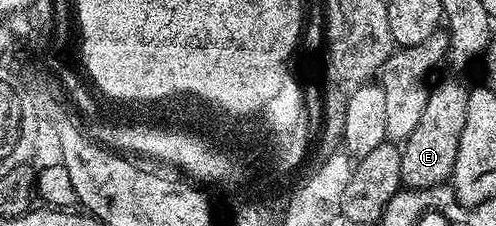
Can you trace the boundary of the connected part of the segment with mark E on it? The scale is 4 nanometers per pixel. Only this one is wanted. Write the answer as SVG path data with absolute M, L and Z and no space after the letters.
M444 80L431 85L426 98L426 110L414 134L403 141L401 154L401 185L405 189L434 187L449 179L454 170L454 158L458 158L458 142L462 138L462 126L466 126L466 102L469 89L456 80Z

